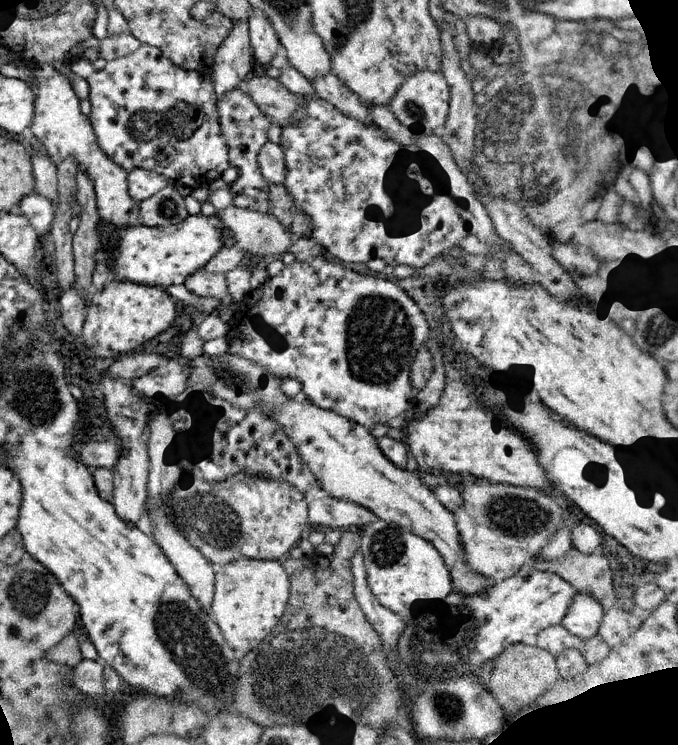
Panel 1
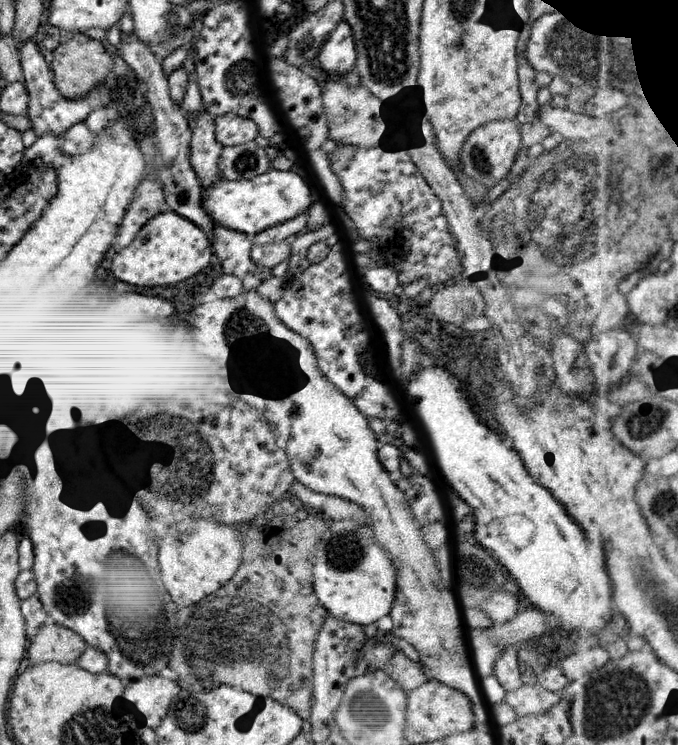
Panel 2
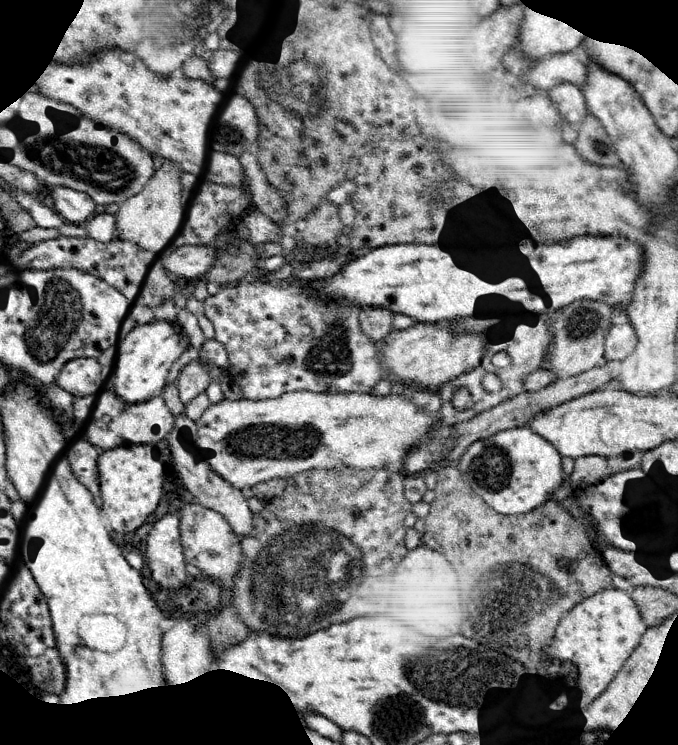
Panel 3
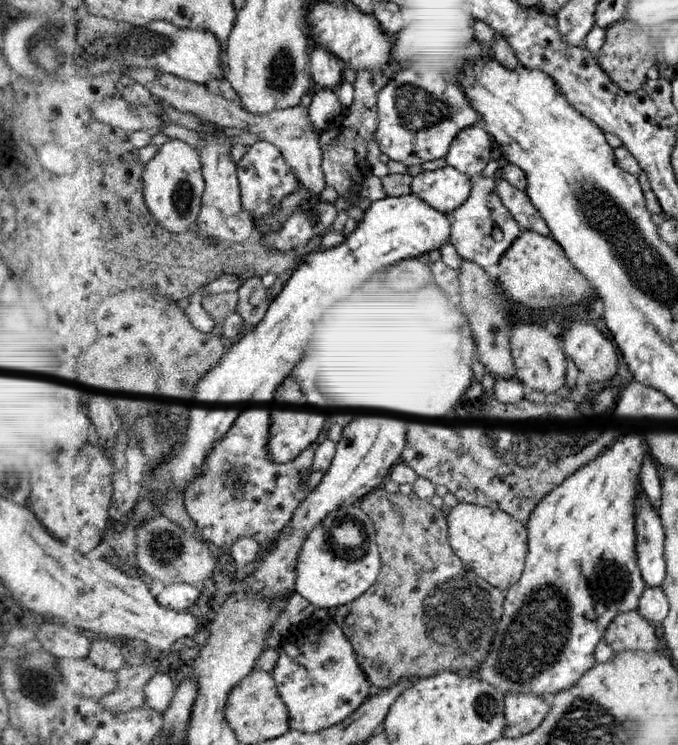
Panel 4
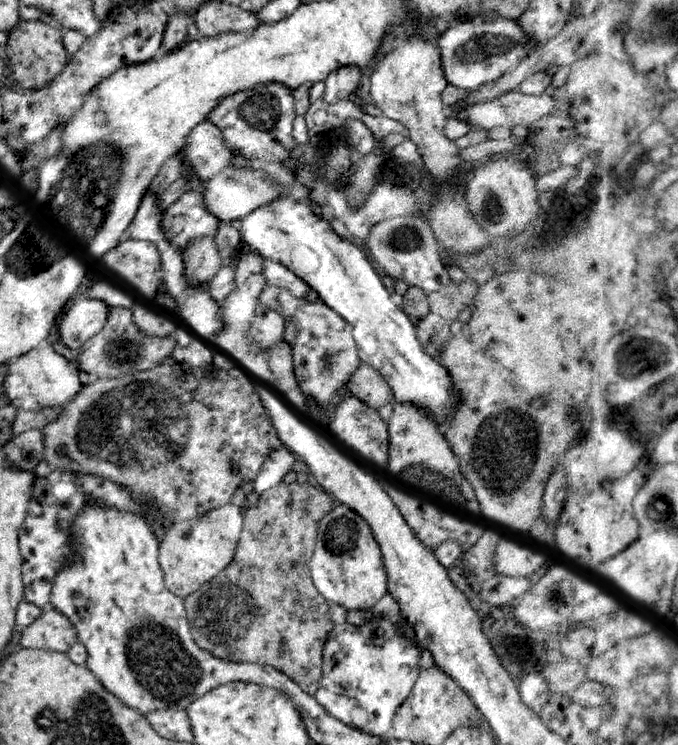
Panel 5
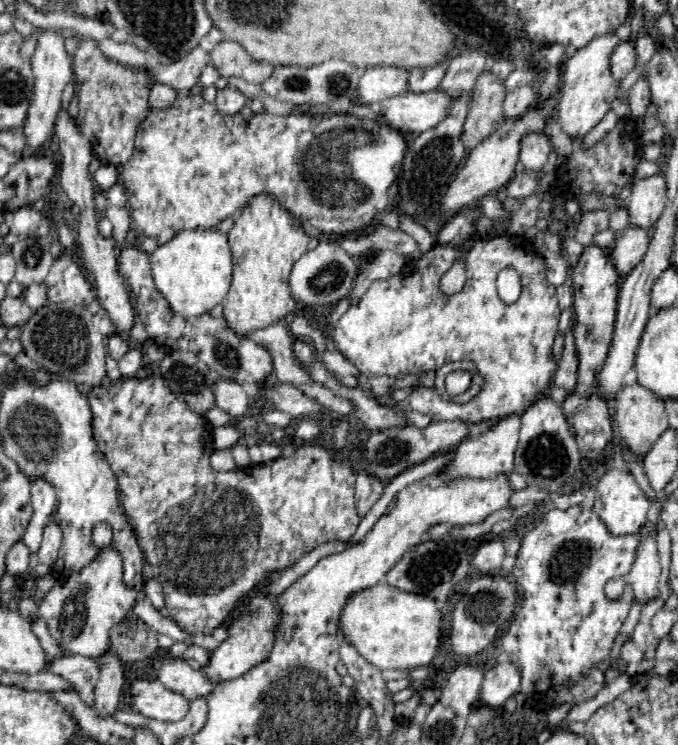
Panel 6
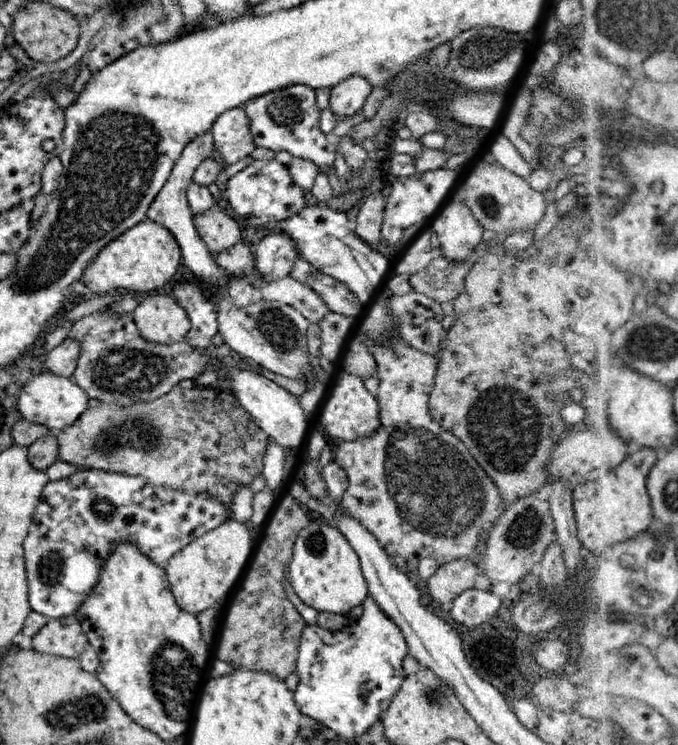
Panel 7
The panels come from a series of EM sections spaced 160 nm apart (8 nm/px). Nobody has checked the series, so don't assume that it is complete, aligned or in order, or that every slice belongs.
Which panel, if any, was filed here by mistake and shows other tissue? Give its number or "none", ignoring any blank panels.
6

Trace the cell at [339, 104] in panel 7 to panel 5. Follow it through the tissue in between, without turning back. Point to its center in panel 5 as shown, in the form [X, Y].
[338, 84]

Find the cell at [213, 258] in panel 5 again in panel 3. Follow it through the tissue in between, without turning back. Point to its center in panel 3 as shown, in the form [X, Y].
[208, 489]

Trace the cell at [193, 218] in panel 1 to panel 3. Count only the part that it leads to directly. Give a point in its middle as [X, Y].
[148, 353]

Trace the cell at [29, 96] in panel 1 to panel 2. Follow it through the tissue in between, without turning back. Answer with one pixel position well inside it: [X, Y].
[77, 5]

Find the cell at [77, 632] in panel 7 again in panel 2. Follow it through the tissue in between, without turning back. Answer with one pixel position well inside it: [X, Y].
[51, 643]

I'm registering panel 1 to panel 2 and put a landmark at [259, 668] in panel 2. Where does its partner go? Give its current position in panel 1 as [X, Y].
[336, 685]

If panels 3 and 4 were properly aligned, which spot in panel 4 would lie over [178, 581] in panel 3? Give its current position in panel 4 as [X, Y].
[596, 367]

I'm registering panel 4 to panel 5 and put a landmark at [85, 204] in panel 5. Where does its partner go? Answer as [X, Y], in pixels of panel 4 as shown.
[575, 190]

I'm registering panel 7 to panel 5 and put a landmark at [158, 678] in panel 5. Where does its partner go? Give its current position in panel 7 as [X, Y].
[169, 694]

